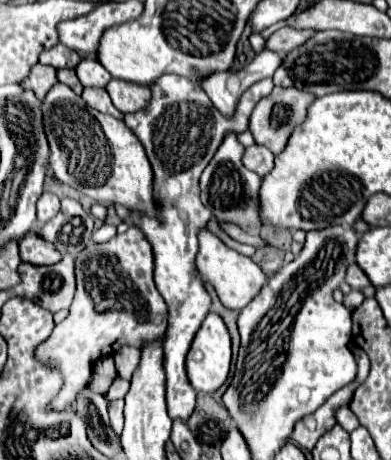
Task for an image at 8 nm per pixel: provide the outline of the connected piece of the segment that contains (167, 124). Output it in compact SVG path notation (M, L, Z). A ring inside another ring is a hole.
M164 75L152 89L150 105L134 115L124 115L124 123L144 143L146 155L154 169L154 195L162 207L162 223L148 219L138 211L132 211L128 225L136 225L150 239L154 249L154 281L170 307L168 331L164 339L164 371L166 371L166 403L172 419L188 419L196 403L196 391L186 375L186 355L194 341L196 331L206 319L212 299L204 289L204 283L196 271L194 257L198 253L198 231L206 227L212 213L200 201L200 175L214 157L224 133L228 129L246 131L252 109L256 103L274 89L272 79L262 79L250 85L236 109L236 121L226 121L220 111L212 105L208 95L196 89L188 79L176 75Z

